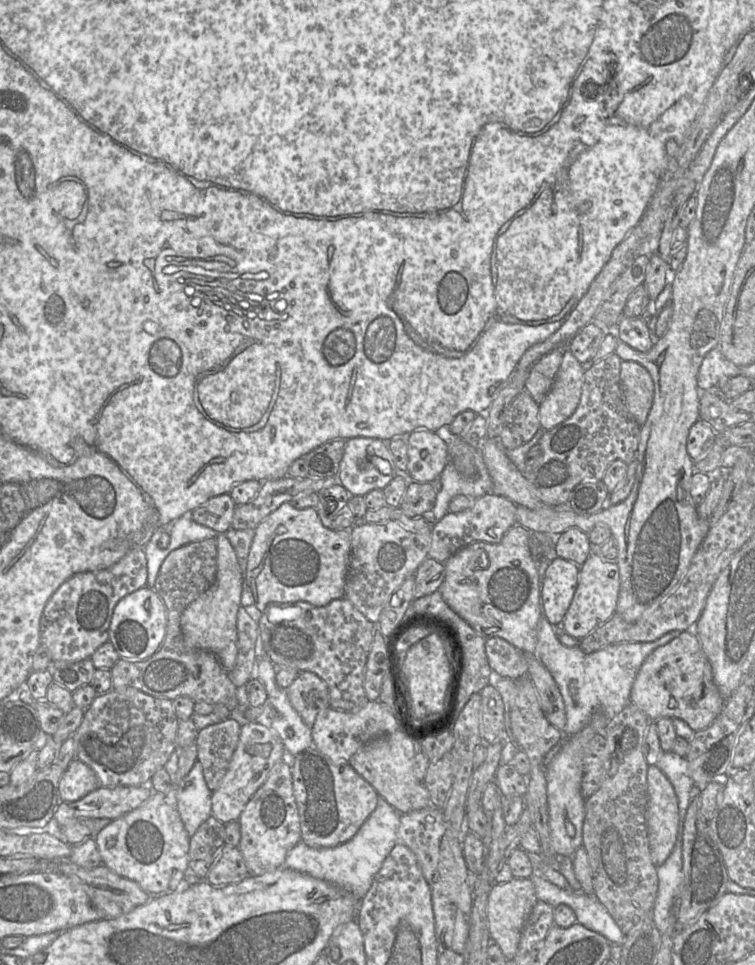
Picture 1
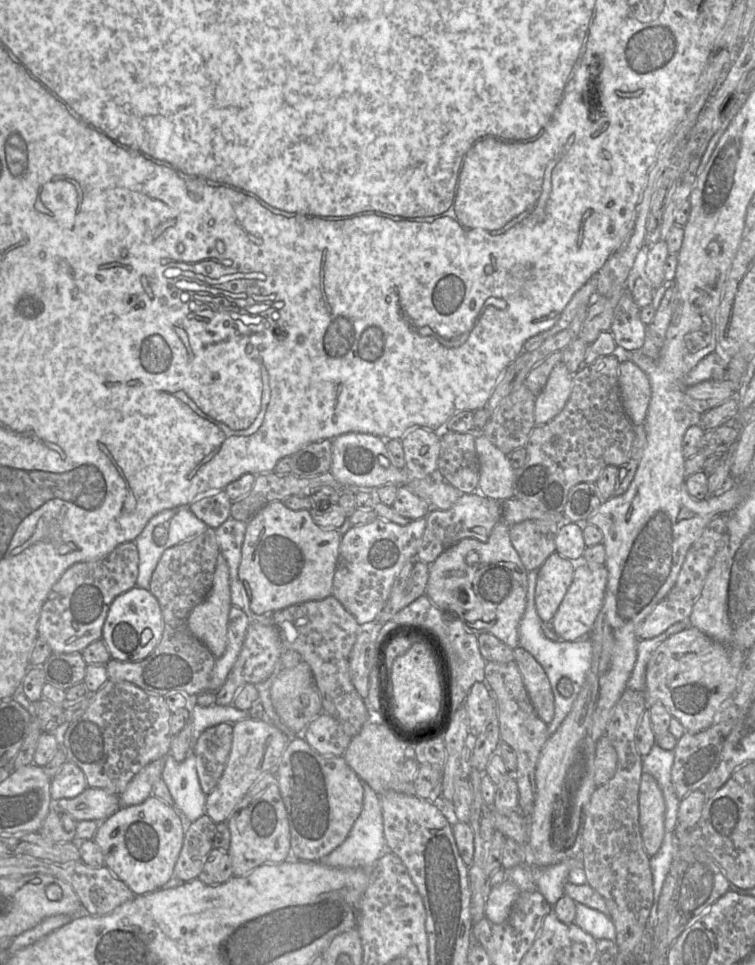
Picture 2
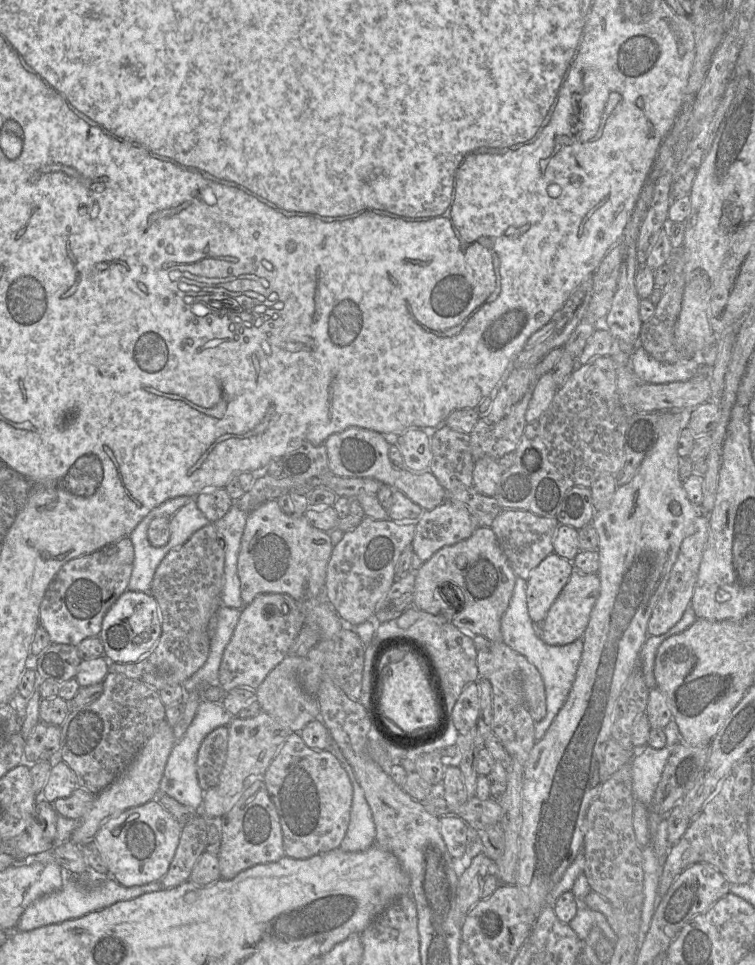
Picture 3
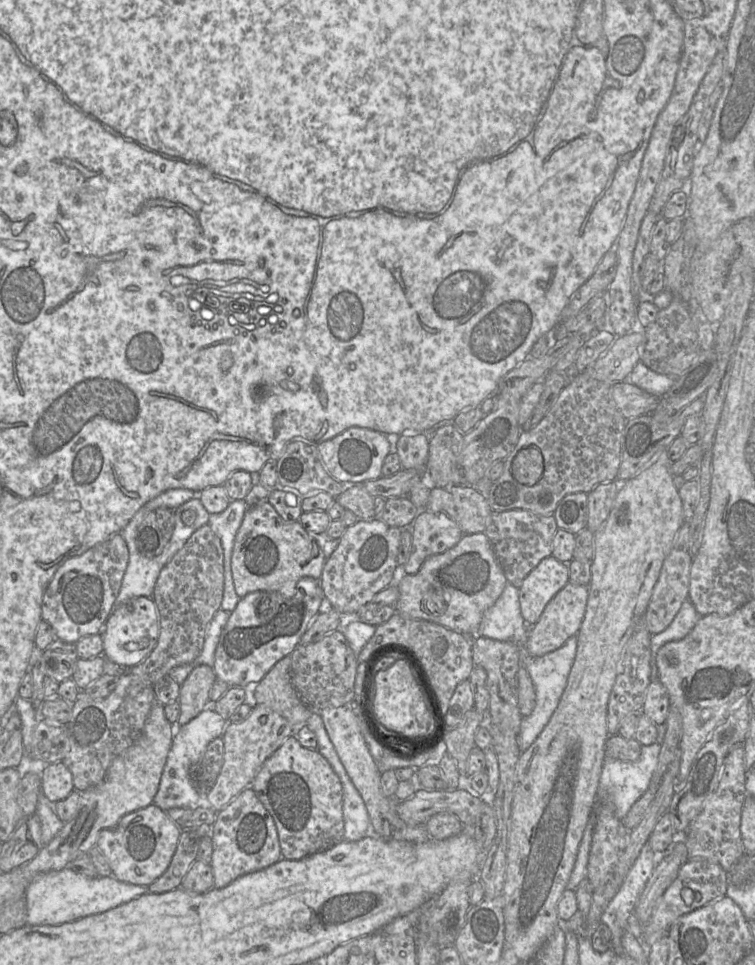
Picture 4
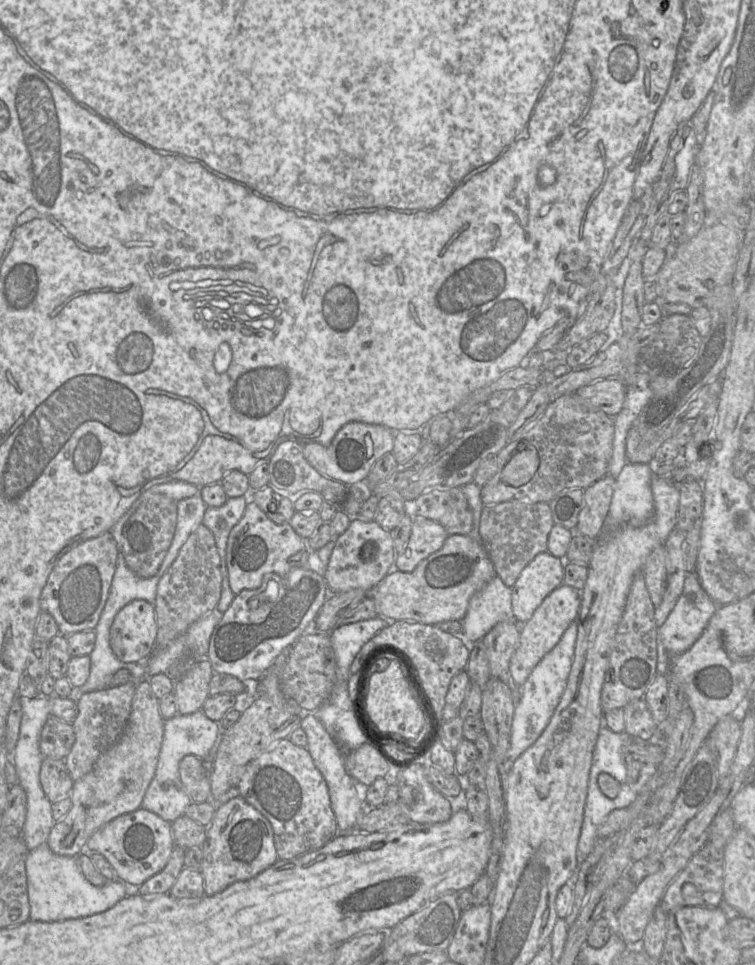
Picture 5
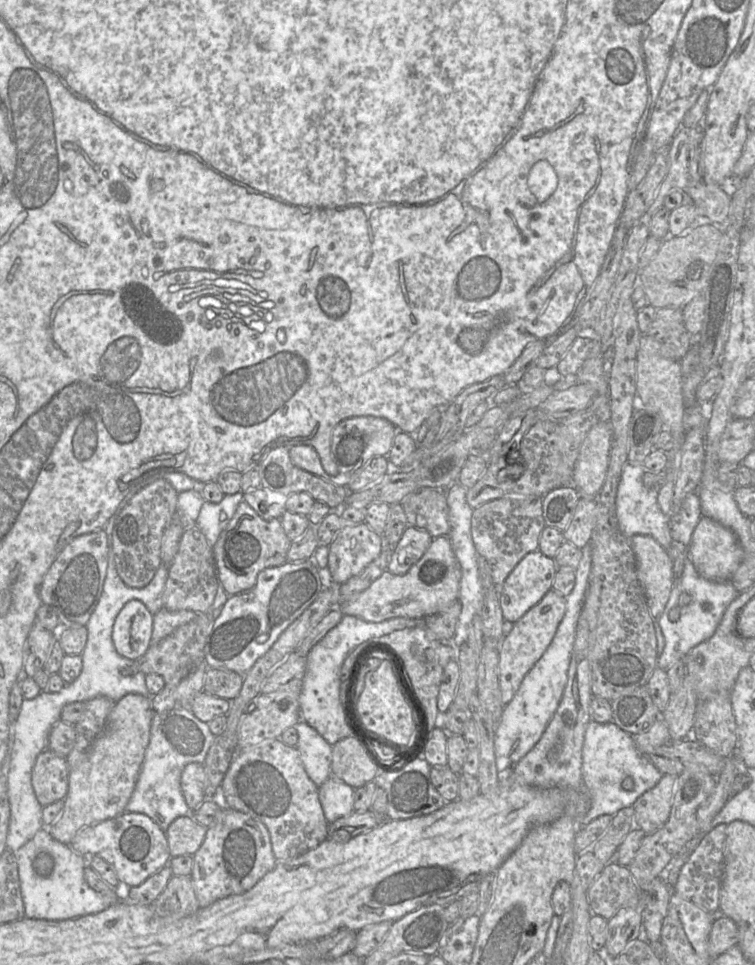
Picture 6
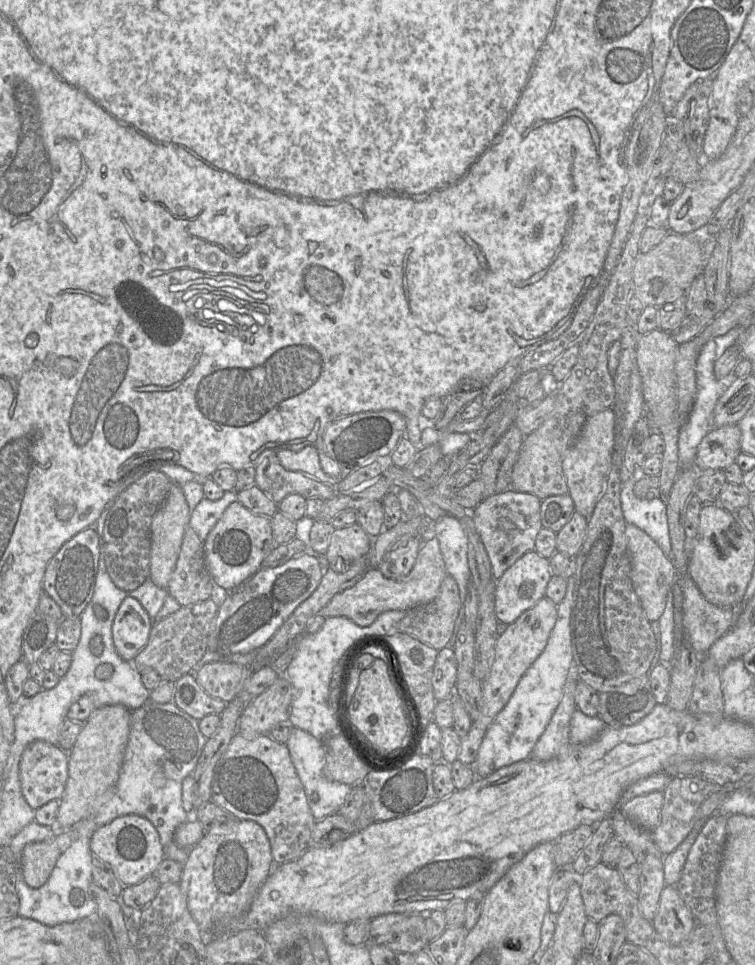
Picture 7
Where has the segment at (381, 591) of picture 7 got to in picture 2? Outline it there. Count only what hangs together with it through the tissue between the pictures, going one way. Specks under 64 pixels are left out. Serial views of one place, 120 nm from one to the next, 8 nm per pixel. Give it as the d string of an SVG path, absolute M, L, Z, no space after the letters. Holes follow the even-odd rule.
M499 521L486 542L465 538L429 565L425 595L448 620L459 619L476 636L492 634L511 649L519 646L519 625L527 605L528 571L510 540L510 526Z

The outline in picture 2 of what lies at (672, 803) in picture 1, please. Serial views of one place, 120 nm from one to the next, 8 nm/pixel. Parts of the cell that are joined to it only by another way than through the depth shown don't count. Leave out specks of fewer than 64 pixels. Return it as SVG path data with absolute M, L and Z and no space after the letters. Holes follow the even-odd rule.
M643 773L639 789L639 824L649 857L660 849L665 834L665 800L655 778Z

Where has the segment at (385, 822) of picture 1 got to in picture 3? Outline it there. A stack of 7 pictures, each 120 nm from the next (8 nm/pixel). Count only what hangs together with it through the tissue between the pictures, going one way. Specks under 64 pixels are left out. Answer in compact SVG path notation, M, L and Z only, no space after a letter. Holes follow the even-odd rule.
M333 744L330 750L347 772L353 787L353 798L350 811L350 821L346 834L338 849L345 852L364 851L375 844L376 828L371 809L366 801L364 791L359 785L352 767L343 756L340 749Z

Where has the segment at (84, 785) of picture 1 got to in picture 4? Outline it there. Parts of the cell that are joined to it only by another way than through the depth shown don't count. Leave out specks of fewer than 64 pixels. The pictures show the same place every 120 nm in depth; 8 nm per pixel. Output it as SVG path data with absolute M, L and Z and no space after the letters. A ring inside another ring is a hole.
M62 761L44 766L35 764L31 770L39 772L42 794L52 803L65 800L74 790L72 774Z

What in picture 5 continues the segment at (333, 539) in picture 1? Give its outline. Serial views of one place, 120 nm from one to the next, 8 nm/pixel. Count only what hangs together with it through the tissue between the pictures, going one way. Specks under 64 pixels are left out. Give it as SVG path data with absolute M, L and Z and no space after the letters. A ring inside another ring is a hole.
M249 499L249 502L246 505L246 508L245 508L242 518L232 528L232 530L230 531L229 537L228 537L227 548L226 548L226 566L228 569L229 586L231 588L232 592L234 593L234 595L236 596L242 590L258 589L262 585L264 575L266 575L268 573L276 574L281 579L283 579L285 576L287 576L287 574L290 572L290 570L292 568L298 567L298 568L306 569L306 564L307 564L308 558L312 552L317 552L317 551L312 550L308 545L307 539L304 539L301 536L299 536L294 531L294 529L292 528L292 526L289 523L284 523L284 524L274 523L266 516L266 514L253 501L250 501L250 499Z

